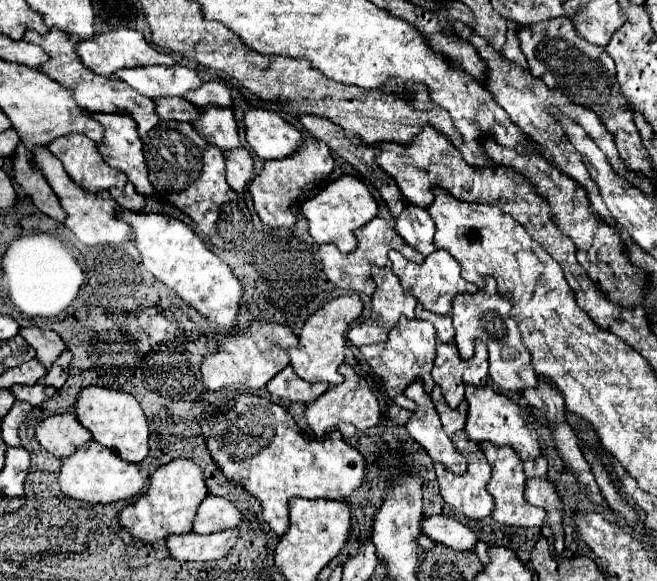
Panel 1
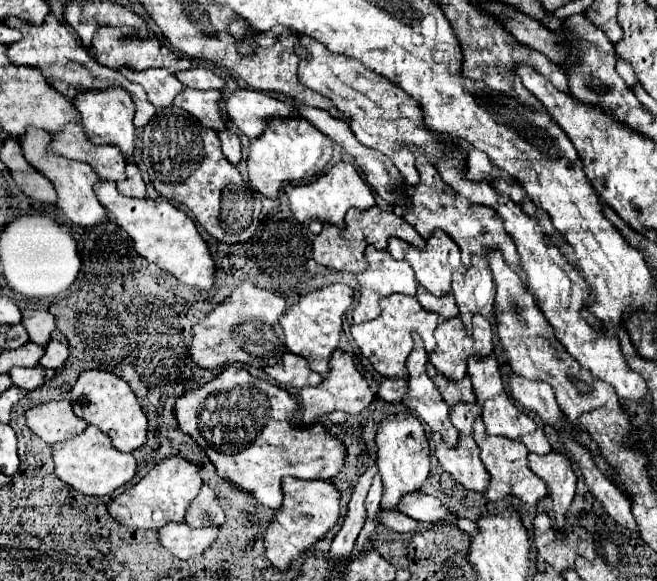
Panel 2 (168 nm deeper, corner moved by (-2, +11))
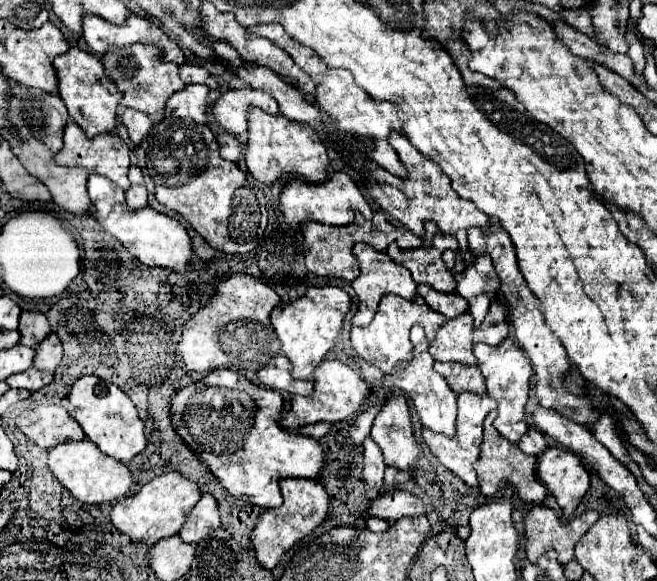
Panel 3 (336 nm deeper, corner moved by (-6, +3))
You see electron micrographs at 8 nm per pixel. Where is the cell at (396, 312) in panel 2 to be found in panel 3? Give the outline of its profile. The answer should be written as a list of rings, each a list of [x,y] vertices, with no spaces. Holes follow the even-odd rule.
[[[386,295],[378,305],[378,311],[376,311],[372,323],[368,327],[352,327],[350,339],[352,339],[354,351],[366,363],[376,365],[384,373],[394,373],[398,363],[408,363],[412,359],[412,343],[410,343],[412,325],[422,325],[428,341],[434,341],[434,337],[436,337],[438,329],[444,325],[444,321],[446,321],[446,317],[434,313],[418,295],[412,301],[406,301],[406,299],[394,297],[394,295]]]

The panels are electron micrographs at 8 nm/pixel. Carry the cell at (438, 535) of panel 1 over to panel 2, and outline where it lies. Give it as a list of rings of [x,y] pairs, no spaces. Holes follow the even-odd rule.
[[[422,491],[408,493],[406,497],[402,497],[402,501],[398,503],[398,511],[416,519],[416,521],[424,521],[424,523],[444,521],[450,515],[448,509],[440,503],[440,499],[430,497]]]

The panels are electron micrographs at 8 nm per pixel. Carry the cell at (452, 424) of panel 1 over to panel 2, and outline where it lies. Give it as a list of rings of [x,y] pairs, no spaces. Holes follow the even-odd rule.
[[[428,363],[428,375],[436,383],[444,401],[450,407],[456,403],[474,403],[476,401],[474,387],[470,385],[470,375],[466,375],[462,381],[450,381],[448,377],[442,377],[442,373],[438,373],[438,369],[434,369],[432,363]]]

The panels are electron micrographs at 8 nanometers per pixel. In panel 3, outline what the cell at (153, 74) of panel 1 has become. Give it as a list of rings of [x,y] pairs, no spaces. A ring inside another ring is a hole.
[[[130,15],[130,21],[126,21],[126,25],[110,25],[108,21],[102,21],[100,17],[86,17],[86,21],[82,21],[84,25],[84,41],[90,45],[90,49],[102,57],[106,55],[112,47],[128,47],[128,45],[134,45],[134,43],[146,43],[146,45],[154,45],[160,49],[160,55],[162,55],[162,61],[170,61],[170,63],[176,63],[176,65],[184,65],[186,59],[184,59],[184,53],[180,51],[180,47],[176,45],[176,41],[172,41],[162,29],[158,29],[156,23],[152,23],[150,19],[144,19],[140,15]]]

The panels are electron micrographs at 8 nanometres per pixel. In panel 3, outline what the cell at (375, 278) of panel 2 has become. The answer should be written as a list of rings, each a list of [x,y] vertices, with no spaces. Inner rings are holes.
[[[358,243],[354,245],[354,255],[358,257],[358,263],[360,263],[360,277],[352,281],[352,289],[356,291],[360,303],[358,303],[358,313],[352,317],[352,325],[360,325],[360,327],[366,327],[370,325],[374,313],[376,313],[376,307],[380,303],[380,299],[388,293],[392,295],[400,295],[400,297],[414,297],[416,295],[416,283],[412,281],[412,275],[406,267],[400,267],[398,263],[394,263],[388,253],[384,251],[376,251],[374,247],[366,245],[366,243]]]

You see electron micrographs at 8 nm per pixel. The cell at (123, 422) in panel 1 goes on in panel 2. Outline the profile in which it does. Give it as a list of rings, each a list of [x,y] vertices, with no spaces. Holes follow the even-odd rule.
[[[84,371],[78,381],[74,383],[70,391],[70,403],[76,413],[76,417],[84,419],[88,425],[98,427],[106,437],[110,437],[110,443],[124,453],[132,453],[140,445],[146,443],[146,415],[142,413],[140,403],[136,401],[130,385],[108,371]]]

